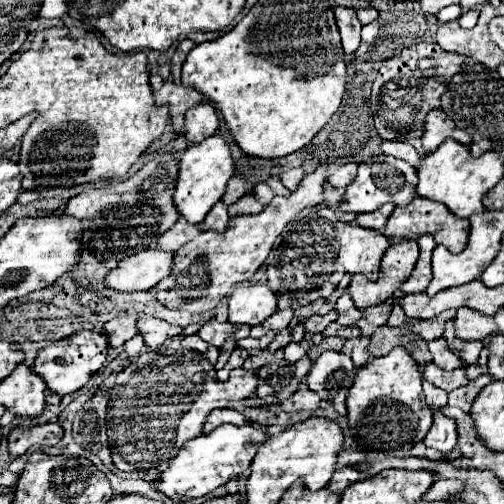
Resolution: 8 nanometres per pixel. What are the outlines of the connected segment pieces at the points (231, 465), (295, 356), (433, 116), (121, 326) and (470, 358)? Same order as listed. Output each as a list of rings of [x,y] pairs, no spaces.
[[[221,425],[209,435],[199,435],[187,441],[171,459],[169,467],[161,473],[155,489],[175,503],[187,503],[191,499],[203,497],[227,481],[241,477],[243,471],[249,469],[259,445],[263,445],[265,439],[267,437],[259,429],[253,429],[253,425]]]
[[[301,341],[301,343],[289,343],[287,347],[285,347],[285,361],[287,363],[297,363],[303,355],[307,355],[307,349],[311,347],[311,343],[309,341]]]
[[[435,109],[427,115],[427,121],[425,121],[425,133],[421,137],[421,143],[425,147],[427,153],[433,153],[443,141],[451,139],[453,137],[453,129],[455,129],[455,123],[451,117],[447,117],[443,111]]]
[[[125,313],[125,315],[117,317],[117,319],[111,319],[109,323],[105,323],[103,333],[107,335],[109,347],[123,345],[125,341],[129,341],[131,337],[135,337],[139,333],[137,331],[137,315]]]
[[[447,321],[445,323],[445,339],[449,343],[449,349],[453,353],[457,353],[463,361],[467,361],[469,365],[471,363],[477,363],[479,359],[479,353],[483,349],[483,343],[481,341],[459,341],[453,333],[453,321]]]

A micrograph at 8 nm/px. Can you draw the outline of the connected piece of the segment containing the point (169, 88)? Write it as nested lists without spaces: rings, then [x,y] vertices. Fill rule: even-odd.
[[[171,79],[165,81],[165,85],[155,93],[155,105],[157,107],[161,107],[161,105],[169,107],[169,117],[171,117],[171,125],[173,125],[175,137],[181,135],[185,111],[195,107],[195,105],[199,105],[201,101],[203,101],[203,97],[195,89],[177,85]]]

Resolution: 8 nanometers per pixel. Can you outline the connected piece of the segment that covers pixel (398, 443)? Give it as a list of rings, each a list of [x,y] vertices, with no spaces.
[[[393,349],[389,355],[377,357],[357,371],[353,387],[347,395],[347,417],[349,417],[351,435],[361,449],[365,451],[397,451],[397,449],[409,451],[415,443],[423,441],[423,437],[431,429],[433,413],[425,403],[421,381],[423,381],[421,367],[413,361],[413,357],[405,349]]]

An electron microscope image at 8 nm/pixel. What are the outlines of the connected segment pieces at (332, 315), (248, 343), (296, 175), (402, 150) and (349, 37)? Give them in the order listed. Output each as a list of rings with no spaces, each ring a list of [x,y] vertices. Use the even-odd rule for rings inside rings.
[[[333,309],[333,311],[329,311],[327,315],[313,315],[313,317],[309,317],[307,321],[305,321],[305,339],[311,339],[313,335],[317,335],[317,333],[323,333],[323,329],[331,323],[331,321],[335,321],[337,319],[337,311]]]
[[[269,335],[261,337],[261,339],[253,339],[253,337],[247,337],[247,339],[241,339],[241,341],[237,341],[237,345],[239,345],[241,349],[245,349],[245,351],[267,349],[267,345],[269,345],[269,343],[271,343],[271,341],[269,341]]]
[[[297,167],[297,169],[287,169],[287,171],[283,171],[279,177],[281,177],[281,183],[283,183],[289,191],[295,191],[295,189],[299,187],[301,179],[305,177],[305,171],[303,171],[301,167]]]
[[[383,141],[383,143],[381,143],[381,153],[383,153],[383,155],[397,157],[397,159],[403,159],[403,161],[407,161],[407,163],[413,165],[413,167],[417,167],[417,165],[421,163],[421,157],[419,157],[419,153],[413,149],[413,145],[403,143],[403,141]]]
[[[335,7],[335,21],[341,33],[341,41],[343,41],[343,51],[347,57],[351,57],[359,43],[361,43],[361,23],[355,15],[355,9],[349,7]]]

